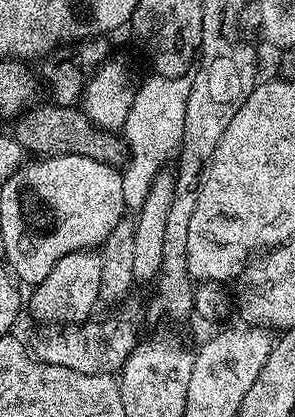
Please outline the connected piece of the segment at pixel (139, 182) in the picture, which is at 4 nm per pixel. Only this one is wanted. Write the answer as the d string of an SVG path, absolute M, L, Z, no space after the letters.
M157 74L150 76L142 86L140 84L137 87L132 108L122 129L130 159L123 169L121 185L124 202L127 209L132 212L142 209L152 182L165 165L163 163L168 159L171 161L181 148L185 107L191 90L191 80L188 76L173 77Z

